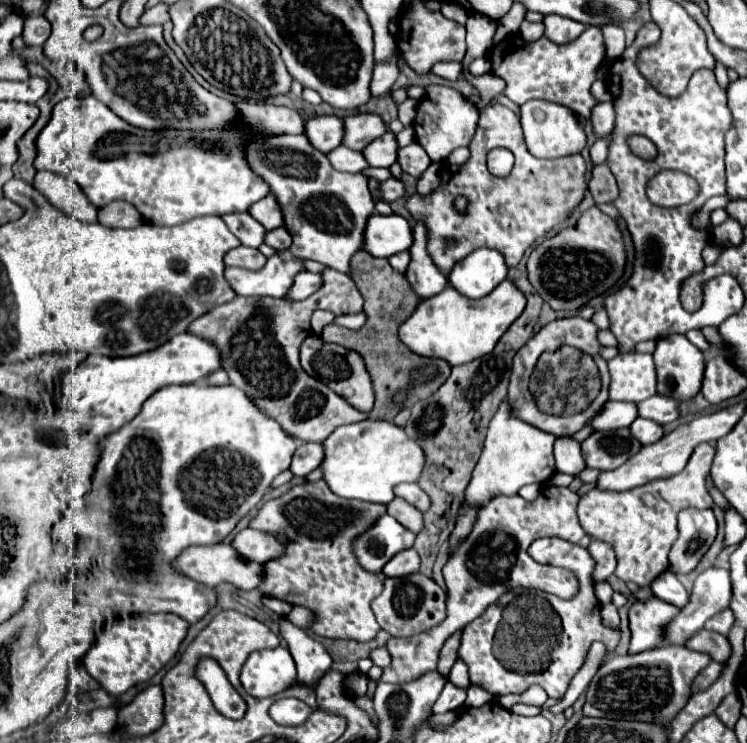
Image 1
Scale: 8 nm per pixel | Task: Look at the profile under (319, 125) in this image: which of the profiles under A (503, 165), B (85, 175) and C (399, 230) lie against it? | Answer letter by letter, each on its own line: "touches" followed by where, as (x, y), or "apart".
A: apart
B: touches (304, 125)
C: apart

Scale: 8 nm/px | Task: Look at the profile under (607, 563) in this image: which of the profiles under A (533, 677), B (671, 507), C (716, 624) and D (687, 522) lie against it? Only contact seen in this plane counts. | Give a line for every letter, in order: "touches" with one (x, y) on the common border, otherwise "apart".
A: touches (594, 565)
B: touches (613, 549)
C: apart
D: apart

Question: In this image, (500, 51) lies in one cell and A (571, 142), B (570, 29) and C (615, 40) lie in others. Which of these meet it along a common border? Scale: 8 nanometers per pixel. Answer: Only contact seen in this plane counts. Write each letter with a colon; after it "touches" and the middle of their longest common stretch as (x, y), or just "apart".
A: touches (552, 102)
B: touches (564, 43)
C: touches (604, 43)

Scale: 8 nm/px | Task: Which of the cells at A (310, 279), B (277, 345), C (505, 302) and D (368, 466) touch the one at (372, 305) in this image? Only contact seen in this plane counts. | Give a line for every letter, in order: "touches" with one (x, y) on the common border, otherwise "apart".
A: apart
B: touches (359, 291)
C: touches (412, 350)
D: touches (381, 419)

